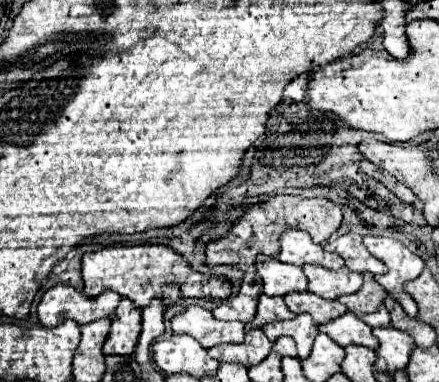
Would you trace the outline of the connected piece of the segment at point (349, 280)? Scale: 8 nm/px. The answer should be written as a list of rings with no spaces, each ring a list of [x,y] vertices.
[[[305,265],[303,271],[309,279],[309,291],[323,299],[337,299],[341,295],[357,293],[363,285],[363,275],[345,267],[339,271],[329,271],[319,265]]]

